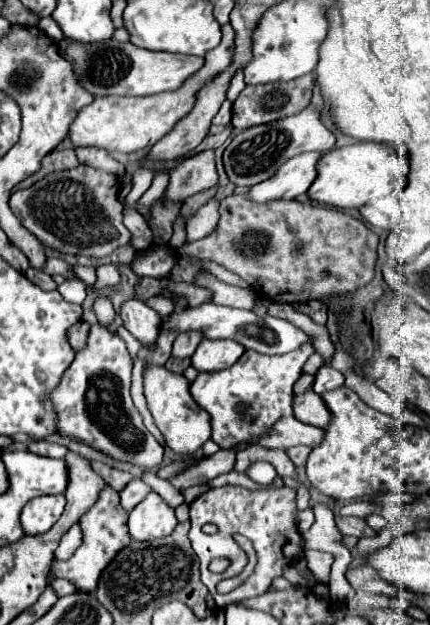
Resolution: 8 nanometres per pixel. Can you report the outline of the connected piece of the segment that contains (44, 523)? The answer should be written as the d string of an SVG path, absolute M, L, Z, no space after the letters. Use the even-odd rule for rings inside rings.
M45 495L31 499L21 511L25 535L39 535L53 527L65 507L65 495Z

